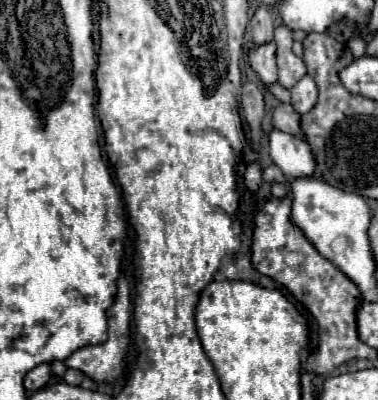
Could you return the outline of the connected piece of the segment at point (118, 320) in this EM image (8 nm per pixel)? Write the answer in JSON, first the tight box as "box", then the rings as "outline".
{"box":[65,274,132,382],"outline":[[[124,274],[119,276],[117,280],[117,294],[115,294],[115,302],[113,306],[107,310],[107,340],[103,344],[93,344],[93,346],[85,346],[79,348],[77,352],[73,352],[67,360],[65,366],[67,368],[77,368],[81,370],[85,376],[97,380],[97,382],[115,382],[115,378],[125,370],[127,366],[127,354],[129,354],[129,346],[131,346],[132,332],[132,301],[130,301],[129,284]]]}

